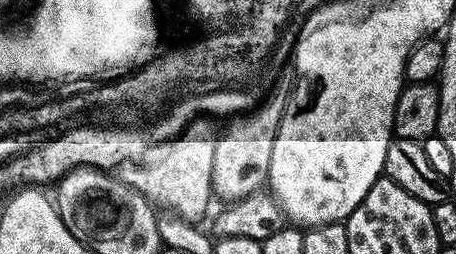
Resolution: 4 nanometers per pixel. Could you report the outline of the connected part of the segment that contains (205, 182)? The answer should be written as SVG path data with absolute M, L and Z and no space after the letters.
M185 133L165 143L156 143L144 155L140 167L138 190L157 208L171 213L188 223L199 224L214 200L212 174L216 139L208 135Z

